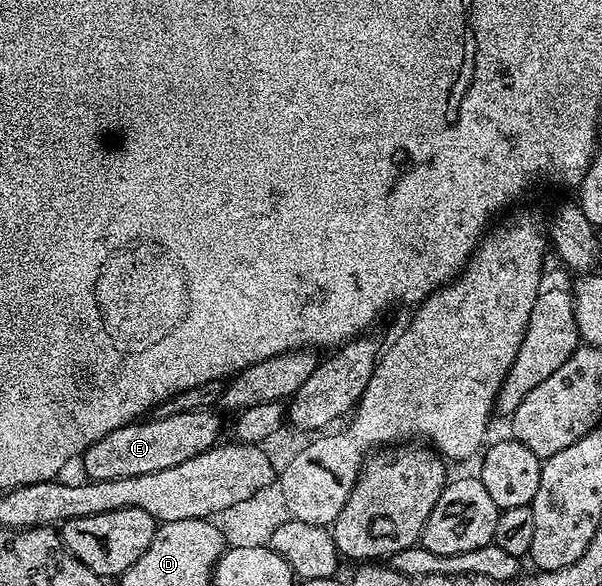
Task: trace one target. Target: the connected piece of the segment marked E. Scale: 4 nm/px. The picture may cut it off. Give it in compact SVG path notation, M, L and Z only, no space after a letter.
M205 408L169 417L143 418L113 430L113 434L105 434L81 457L86 479L133 478L137 474L153 474L153 470L169 470L169 466L197 458L197 454L215 447L220 439L223 424L214 414L212 409Z

